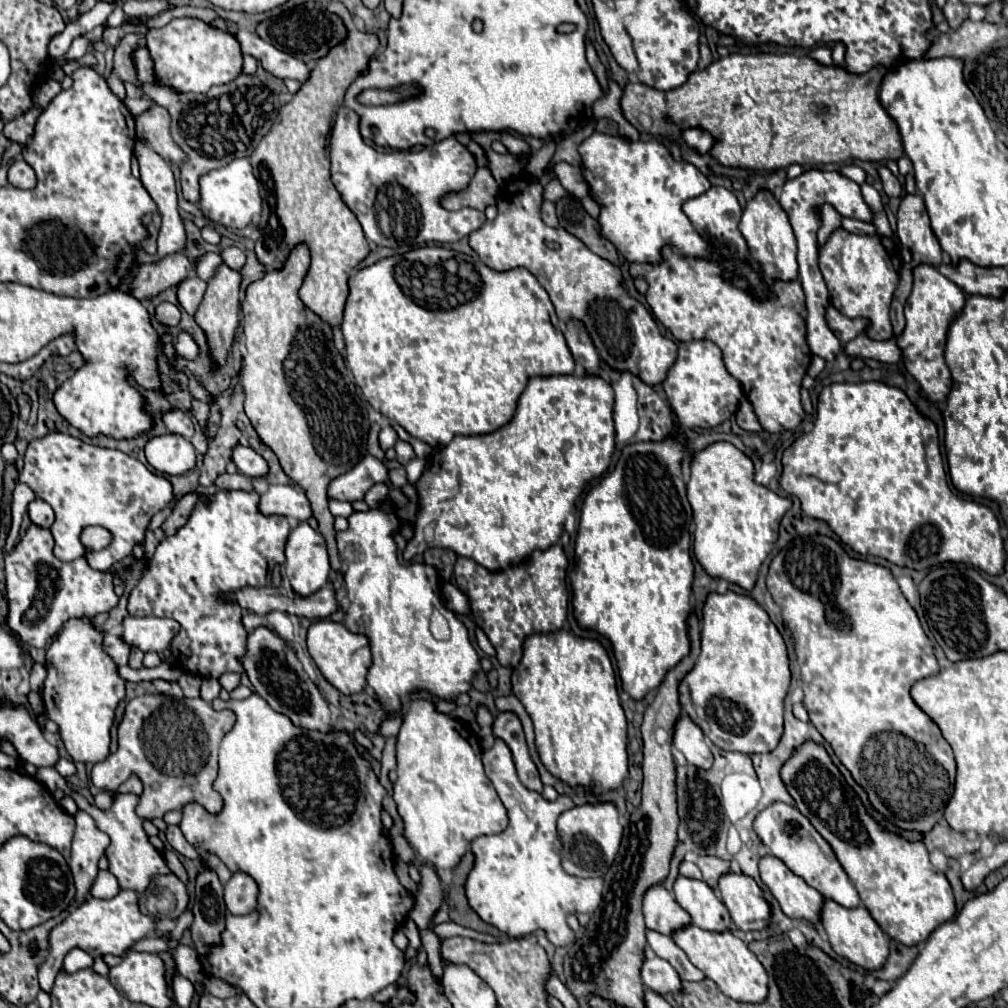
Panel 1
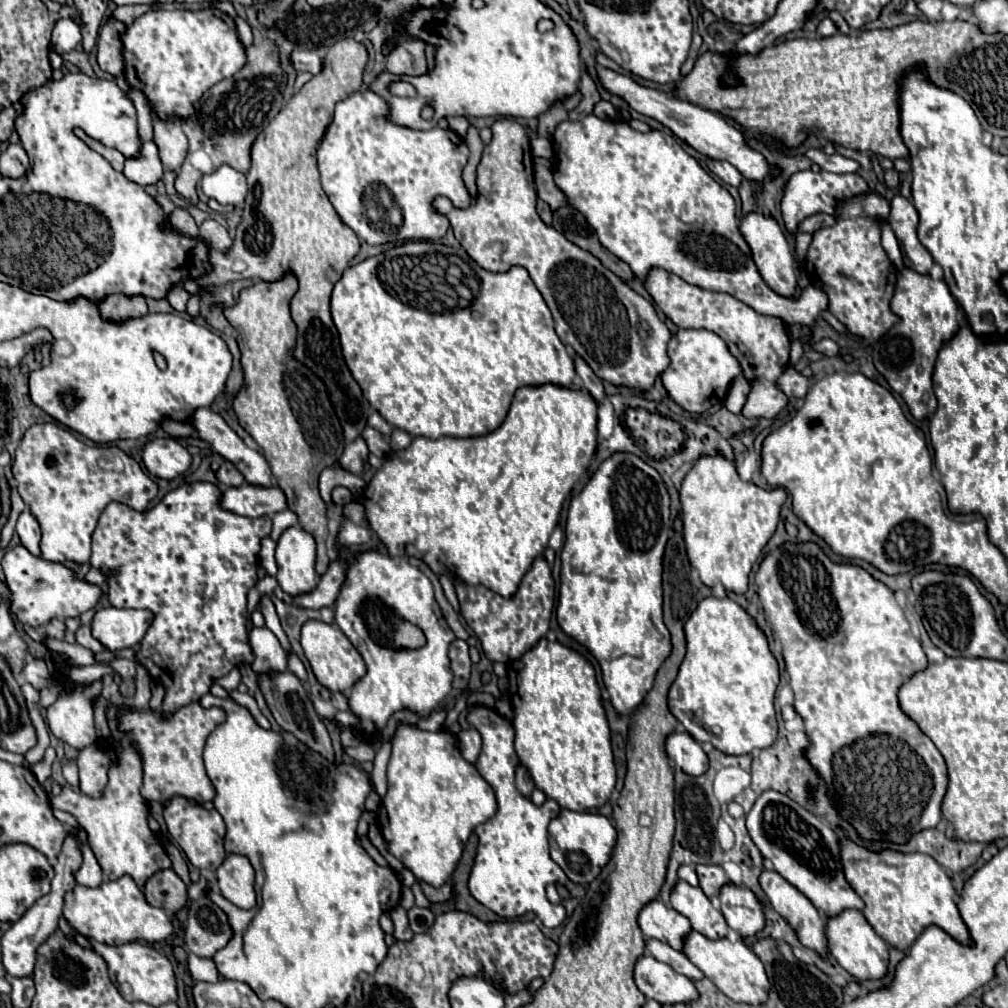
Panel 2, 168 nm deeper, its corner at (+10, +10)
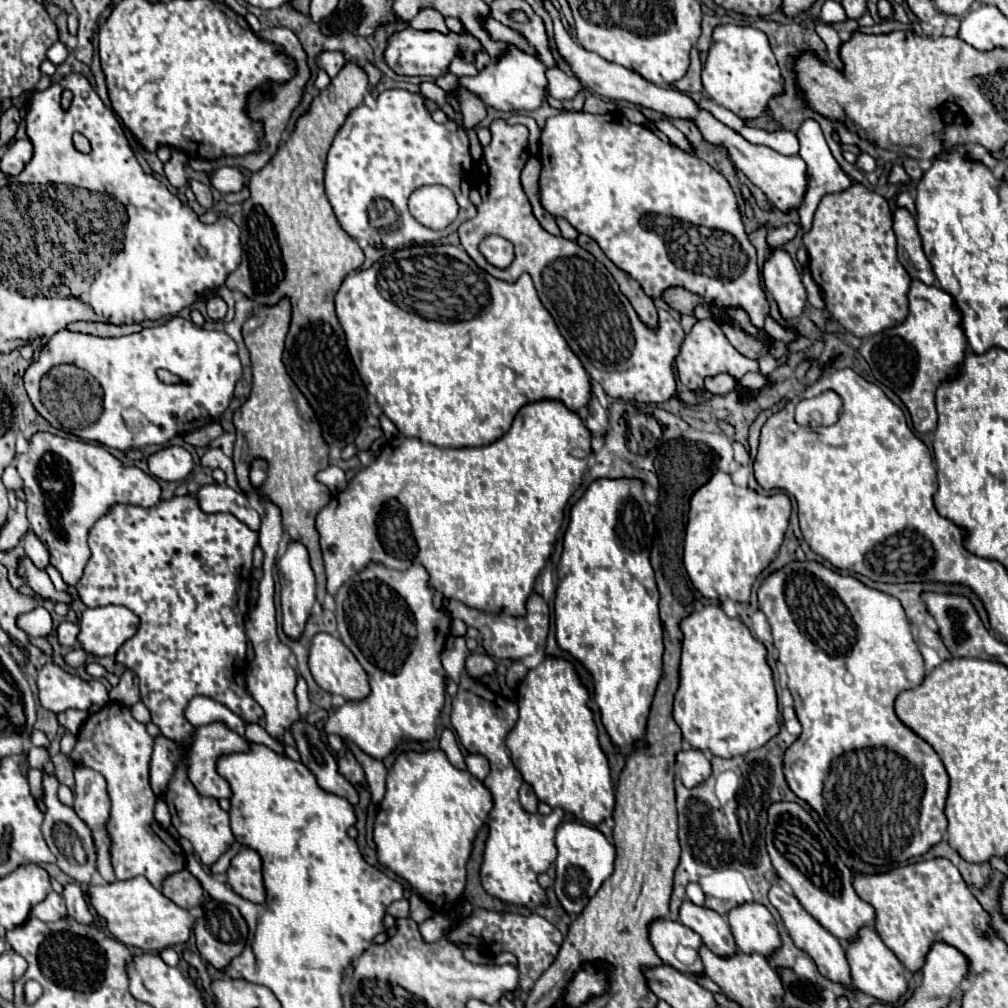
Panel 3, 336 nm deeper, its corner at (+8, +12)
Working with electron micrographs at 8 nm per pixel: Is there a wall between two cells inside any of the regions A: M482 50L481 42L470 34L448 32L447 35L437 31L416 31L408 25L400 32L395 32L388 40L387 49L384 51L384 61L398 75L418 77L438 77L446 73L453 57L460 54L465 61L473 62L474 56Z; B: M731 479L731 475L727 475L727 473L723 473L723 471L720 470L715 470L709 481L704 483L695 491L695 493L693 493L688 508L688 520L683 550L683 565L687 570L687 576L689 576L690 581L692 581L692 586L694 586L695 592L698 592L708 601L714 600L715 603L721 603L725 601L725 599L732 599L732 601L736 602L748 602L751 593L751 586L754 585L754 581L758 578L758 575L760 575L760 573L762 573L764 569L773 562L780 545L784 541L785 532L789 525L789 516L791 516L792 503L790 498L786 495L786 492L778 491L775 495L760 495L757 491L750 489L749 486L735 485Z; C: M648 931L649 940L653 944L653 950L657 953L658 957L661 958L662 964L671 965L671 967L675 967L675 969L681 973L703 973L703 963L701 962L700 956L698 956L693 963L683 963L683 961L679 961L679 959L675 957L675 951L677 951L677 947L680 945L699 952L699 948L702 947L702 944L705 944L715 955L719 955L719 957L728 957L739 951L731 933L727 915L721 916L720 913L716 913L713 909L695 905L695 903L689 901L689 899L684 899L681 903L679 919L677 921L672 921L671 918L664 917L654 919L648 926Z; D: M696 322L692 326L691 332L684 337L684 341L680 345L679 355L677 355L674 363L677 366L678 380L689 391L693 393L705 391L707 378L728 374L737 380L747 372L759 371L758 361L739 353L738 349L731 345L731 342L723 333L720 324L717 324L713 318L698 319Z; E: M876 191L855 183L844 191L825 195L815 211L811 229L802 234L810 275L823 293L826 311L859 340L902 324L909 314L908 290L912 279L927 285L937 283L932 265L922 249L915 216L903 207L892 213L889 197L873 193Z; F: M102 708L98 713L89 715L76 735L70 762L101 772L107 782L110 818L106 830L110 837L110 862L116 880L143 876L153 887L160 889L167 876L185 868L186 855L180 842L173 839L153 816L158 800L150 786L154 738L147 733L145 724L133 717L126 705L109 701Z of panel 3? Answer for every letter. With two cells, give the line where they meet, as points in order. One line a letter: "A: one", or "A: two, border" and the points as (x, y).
A: one
B: one
C: two, border (677, 920), (692, 928), (703, 943)
D: one
E: two, border (893, 213), (891, 226), (895, 237), (897, 258), (912, 278)
F: one

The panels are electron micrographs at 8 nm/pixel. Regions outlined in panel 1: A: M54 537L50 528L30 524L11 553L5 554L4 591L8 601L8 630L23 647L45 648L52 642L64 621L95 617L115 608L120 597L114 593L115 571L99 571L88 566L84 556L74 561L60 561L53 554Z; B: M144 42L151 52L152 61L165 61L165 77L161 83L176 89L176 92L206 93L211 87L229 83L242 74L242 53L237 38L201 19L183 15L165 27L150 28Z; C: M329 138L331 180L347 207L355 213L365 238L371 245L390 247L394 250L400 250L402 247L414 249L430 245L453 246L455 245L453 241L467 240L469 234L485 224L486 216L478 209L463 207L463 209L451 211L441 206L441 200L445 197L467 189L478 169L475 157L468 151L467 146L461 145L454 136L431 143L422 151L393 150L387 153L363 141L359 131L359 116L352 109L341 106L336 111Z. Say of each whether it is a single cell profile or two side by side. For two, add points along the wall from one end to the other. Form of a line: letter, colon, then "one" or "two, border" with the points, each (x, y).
A: one
B: one
C: one

